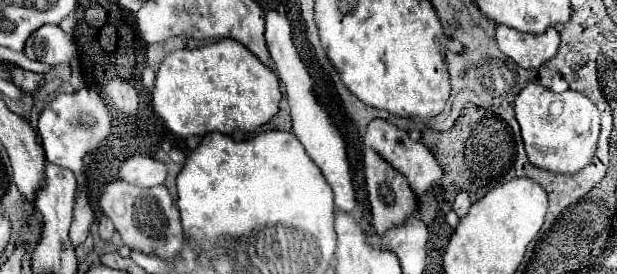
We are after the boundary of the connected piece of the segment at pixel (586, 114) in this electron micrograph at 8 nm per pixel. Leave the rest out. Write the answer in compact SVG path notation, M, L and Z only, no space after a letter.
M528 83L516 97L514 111L522 129L528 161L534 167L560 175L572 175L592 161L600 135L600 111L588 97L572 89L554 93L542 85Z

